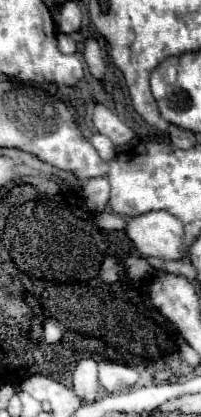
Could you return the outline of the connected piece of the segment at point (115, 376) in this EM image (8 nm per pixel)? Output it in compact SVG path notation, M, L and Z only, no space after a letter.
M102 361L98 367L98 379L108 393L122 393L134 387L140 381L140 375L134 367L128 367L124 363Z

